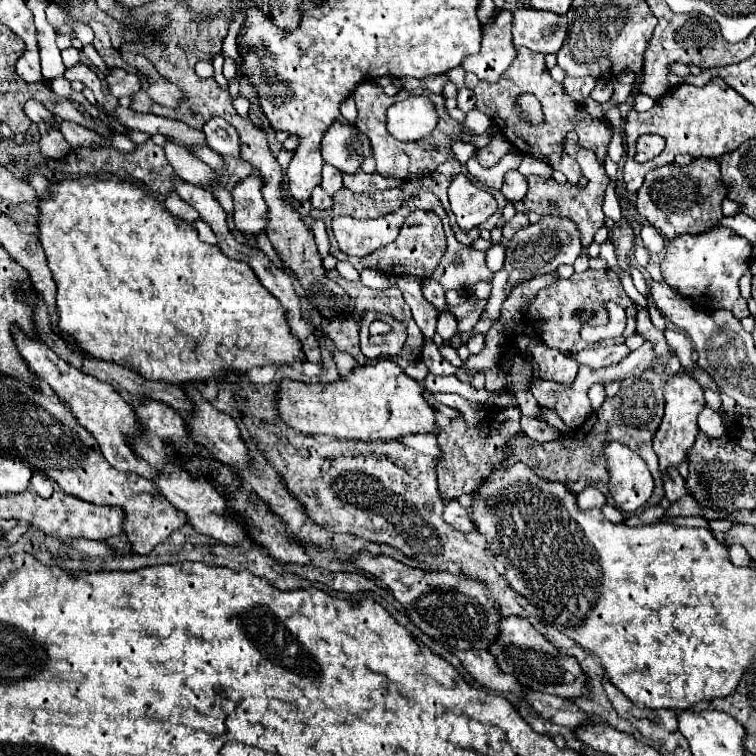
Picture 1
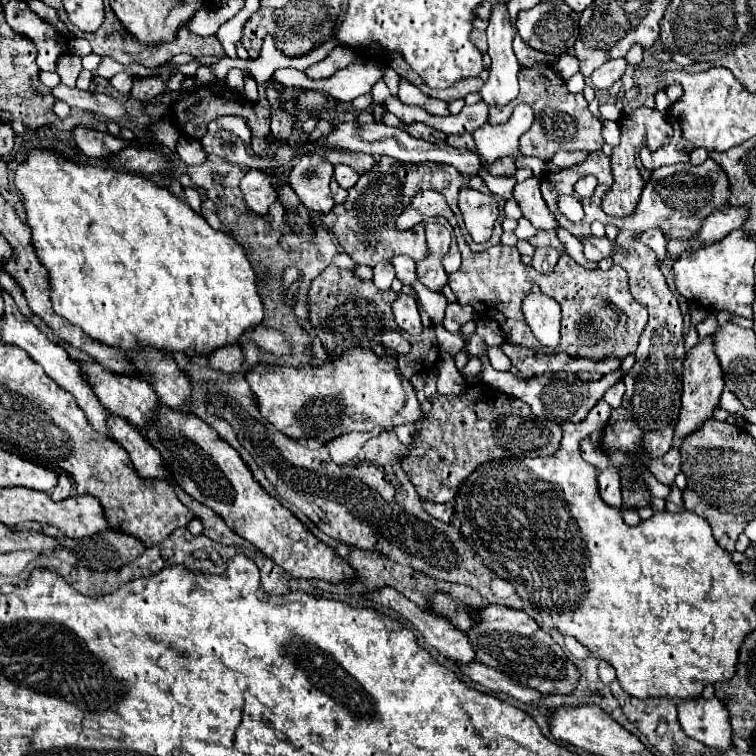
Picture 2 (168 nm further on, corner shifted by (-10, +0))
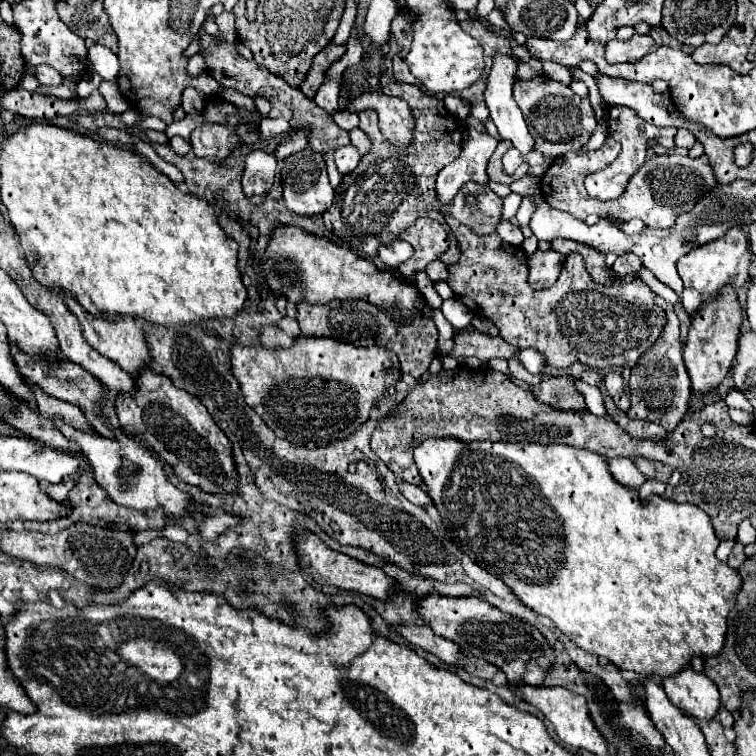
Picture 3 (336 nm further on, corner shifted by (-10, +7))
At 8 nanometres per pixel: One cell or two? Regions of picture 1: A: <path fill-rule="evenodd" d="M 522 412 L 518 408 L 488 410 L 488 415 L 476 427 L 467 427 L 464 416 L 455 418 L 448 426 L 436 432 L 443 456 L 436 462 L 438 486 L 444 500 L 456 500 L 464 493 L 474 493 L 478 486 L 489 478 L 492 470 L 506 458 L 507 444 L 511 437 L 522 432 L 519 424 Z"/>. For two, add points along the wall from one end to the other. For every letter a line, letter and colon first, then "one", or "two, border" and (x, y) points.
A: one

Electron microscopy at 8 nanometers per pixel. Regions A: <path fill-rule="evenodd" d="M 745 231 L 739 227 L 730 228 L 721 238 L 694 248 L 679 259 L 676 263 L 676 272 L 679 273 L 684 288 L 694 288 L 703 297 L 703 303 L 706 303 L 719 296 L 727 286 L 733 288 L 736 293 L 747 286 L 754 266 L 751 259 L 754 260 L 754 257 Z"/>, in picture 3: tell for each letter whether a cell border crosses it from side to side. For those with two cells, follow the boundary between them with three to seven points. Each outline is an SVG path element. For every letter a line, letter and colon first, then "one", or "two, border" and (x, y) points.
A: one

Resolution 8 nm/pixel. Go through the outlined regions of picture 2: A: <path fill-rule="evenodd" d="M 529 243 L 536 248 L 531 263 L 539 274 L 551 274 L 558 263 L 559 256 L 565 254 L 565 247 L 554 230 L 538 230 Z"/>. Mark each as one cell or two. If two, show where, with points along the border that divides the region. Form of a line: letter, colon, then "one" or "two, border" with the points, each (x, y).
A: two, border (536, 248), (552, 246), (561, 254)

